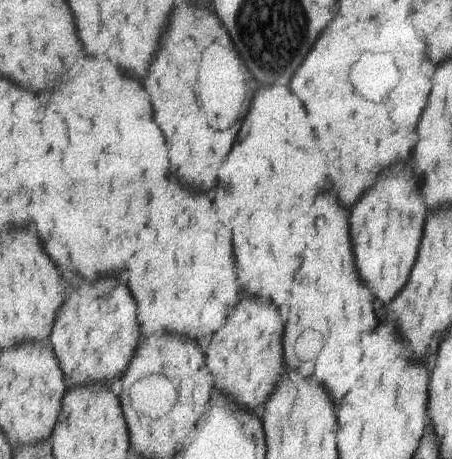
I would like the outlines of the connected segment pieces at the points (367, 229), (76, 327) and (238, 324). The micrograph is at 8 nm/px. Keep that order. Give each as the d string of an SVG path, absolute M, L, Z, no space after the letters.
M409 166L397 168L393 180L381 180L381 184L377 184L377 188L373 188L373 192L369 192L369 196L365 196L365 200L361 200L361 204L353 210L351 228L357 268L363 282L373 288L377 302L393 302L409 282L427 219L427 204L423 200L419 180Z
M103 276L97 282L77 280L77 292L61 308L57 328L53 328L51 336L61 368L65 368L65 384L69 389L87 386L89 382L113 382L129 366L139 340L137 302L125 284L111 276Z
M243 296L237 304L235 314L229 316L227 324L213 336L207 350L207 364L217 380L221 394L233 398L235 402L249 406L251 410L267 404L281 372L283 372L283 332L285 324L279 308L263 298Z

